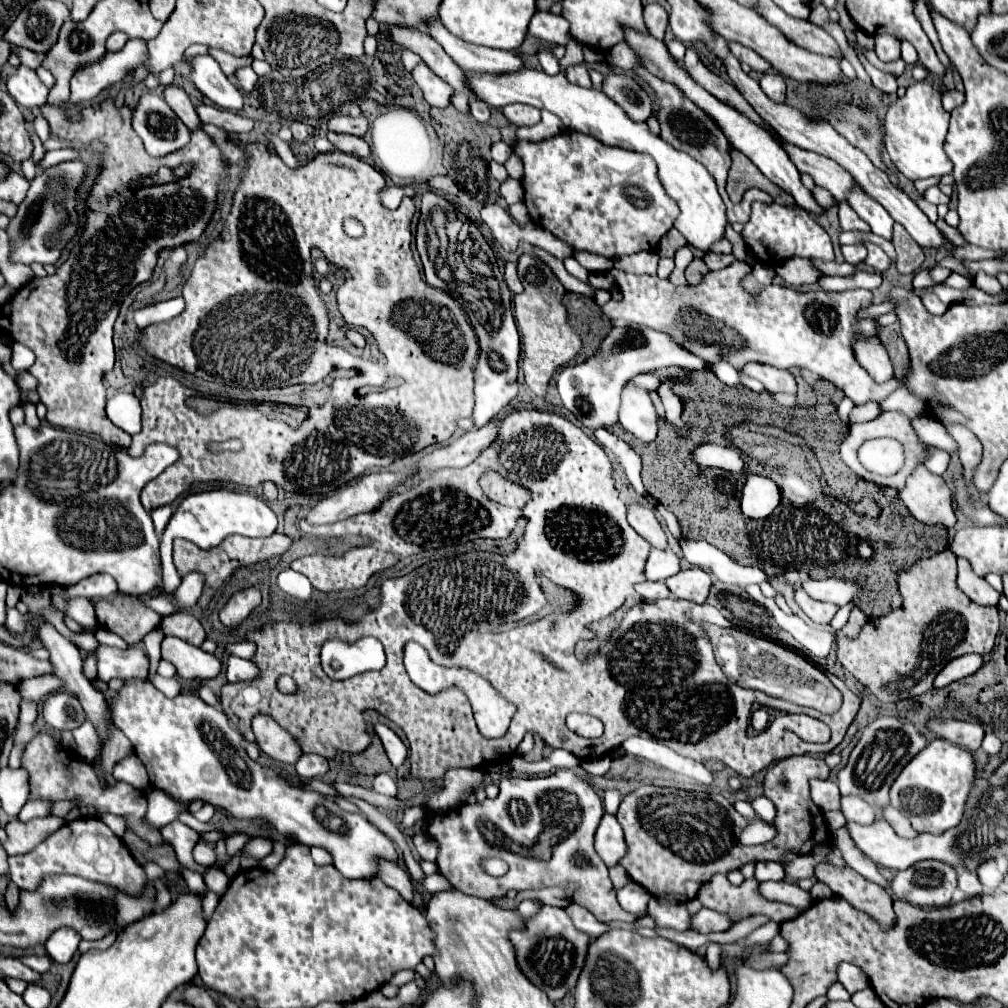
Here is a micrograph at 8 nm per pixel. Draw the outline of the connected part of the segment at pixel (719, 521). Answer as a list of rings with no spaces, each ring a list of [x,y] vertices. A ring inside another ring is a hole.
[[[663,368],[663,370],[655,370],[651,374],[655,374],[663,382],[667,382],[667,380],[673,382],[673,392],[683,402],[683,420],[691,424],[689,440],[685,440],[685,442],[680,440],[675,433],[674,426],[669,424],[665,418],[659,418],[657,438],[651,444],[637,440],[633,434],[625,432],[619,424],[611,432],[615,436],[619,436],[621,440],[625,440],[643,458],[641,476],[643,476],[645,490],[679,518],[689,540],[707,540],[711,546],[729,554],[735,562],[745,564],[745,566],[759,566],[763,572],[767,572],[767,576],[783,574],[783,572],[791,570],[791,566],[793,566],[795,570],[807,572],[811,578],[817,578],[817,580],[819,578],[831,578],[831,576],[853,580],[853,582],[863,586],[863,591],[853,598],[853,602],[855,602],[855,606],[859,606],[865,612],[869,619],[881,616],[881,614],[885,616],[893,608],[901,606],[901,595],[897,588],[897,582],[895,582],[897,574],[901,570],[907,570],[917,560],[939,554],[949,546],[949,534],[947,534],[945,526],[921,524],[905,508],[905,504],[901,502],[899,492],[896,489],[882,487],[881,492],[879,492],[877,484],[871,484],[871,482],[859,478],[851,468],[847,468],[847,464],[839,456],[839,444],[845,440],[849,426],[839,420],[833,404],[817,404],[813,408],[779,406],[779,404],[775,404],[771,392],[767,392],[767,390],[753,392],[753,390],[745,388],[743,384],[741,386],[737,384],[731,388],[731,386],[723,384],[709,368],[699,370],[699,372],[687,372],[681,368]],[[725,434],[728,438],[732,438],[736,447],[749,456],[745,460],[749,462],[751,472],[771,478],[781,488],[781,504],[765,520],[751,520],[751,518],[743,516],[741,506],[739,506],[741,490],[743,490],[743,482],[745,482],[743,476],[721,470],[721,468],[699,468],[691,460],[691,454],[697,446],[727,442]],[[826,484],[829,484],[831,488],[839,488],[837,494],[841,494],[853,502],[857,502],[861,498],[873,498],[875,500],[877,492],[879,492],[879,504],[881,504],[883,512],[877,518],[871,518],[867,514],[857,514],[847,502],[825,492],[825,486],[828,487]],[[857,542],[867,542],[875,550],[873,562],[859,560]]]

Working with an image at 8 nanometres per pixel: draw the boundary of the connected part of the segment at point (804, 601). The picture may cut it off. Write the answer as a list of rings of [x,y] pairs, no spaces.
[[[801,588],[795,592],[795,600],[801,606],[801,610],[817,624],[829,624],[831,618],[835,616],[835,612],[839,610],[835,604],[825,604],[825,602],[817,602],[811,596],[807,596]]]

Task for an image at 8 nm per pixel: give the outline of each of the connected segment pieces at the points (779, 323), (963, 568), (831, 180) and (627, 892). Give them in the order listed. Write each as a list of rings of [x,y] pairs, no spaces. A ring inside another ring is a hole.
[[[745,262],[709,272],[699,286],[673,286],[659,276],[635,276],[615,268],[611,274],[623,294],[621,300],[609,300],[603,306],[603,312],[611,320],[623,318],[665,332],[707,364],[727,360],[737,370],[747,362],[761,362],[777,368],[807,368],[841,388],[855,404],[883,400],[903,386],[895,377],[877,384],[853,358],[853,334],[861,330],[871,336],[877,334],[875,320],[857,322],[855,318],[857,310],[871,306],[873,294],[869,290],[823,292],[823,298],[813,298],[815,292],[795,292],[789,288],[783,290],[785,294],[775,294],[775,284],[771,284],[763,288],[759,296],[753,296],[741,288],[741,280],[749,274]],[[821,324],[823,330],[831,332],[821,332]]]
[[[957,558],[957,588],[965,592],[975,604],[999,606],[999,592],[993,590],[983,578],[973,574],[965,558]]]
[[[775,134],[775,138],[781,144],[781,148],[787,152],[789,160],[793,160],[793,164],[797,166],[797,170],[801,174],[809,174],[817,186],[829,190],[835,200],[845,202],[845,194],[849,192],[849,188],[855,186],[849,172],[845,172],[843,168],[839,168],[837,162],[833,162],[833,160],[829,160],[817,152],[803,150],[795,144],[785,142],[779,134]]]
[[[627,882],[621,890],[617,890],[617,900],[619,900],[621,908],[627,912],[633,912],[633,914],[643,914],[647,910],[649,898],[651,898],[651,894],[645,892],[645,888],[641,888],[635,882]]]

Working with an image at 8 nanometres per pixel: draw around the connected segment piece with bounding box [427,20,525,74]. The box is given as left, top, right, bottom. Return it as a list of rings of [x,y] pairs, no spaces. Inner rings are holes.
[[[435,20],[427,26],[427,32],[445,48],[445,52],[467,72],[489,72],[489,74],[509,74],[521,70],[525,64],[521,56],[507,50],[489,50],[483,46],[473,46],[461,38],[447,32],[447,28]]]

